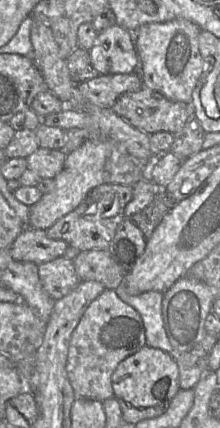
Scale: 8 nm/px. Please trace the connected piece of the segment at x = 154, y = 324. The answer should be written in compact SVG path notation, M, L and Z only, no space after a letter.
M124 279L116 289L122 301L132 306L141 316L145 329L147 346L170 353L173 348L169 342L162 318L162 300L164 292L147 291L139 295L129 295L124 291Z

